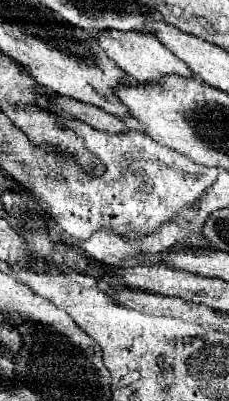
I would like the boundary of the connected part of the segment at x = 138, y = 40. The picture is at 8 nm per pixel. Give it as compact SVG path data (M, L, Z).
M106 30L106 32L94 32L90 34L102 50L134 80L138 82L154 82L166 74L180 74L180 76L192 76L190 68L178 60L174 54L170 54L164 44L160 44L154 36L144 34L144 32L116 32L116 30Z

